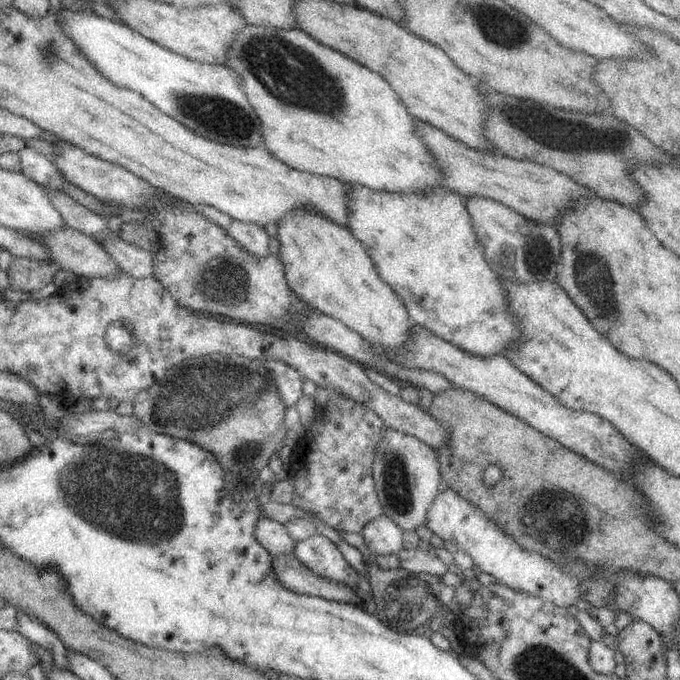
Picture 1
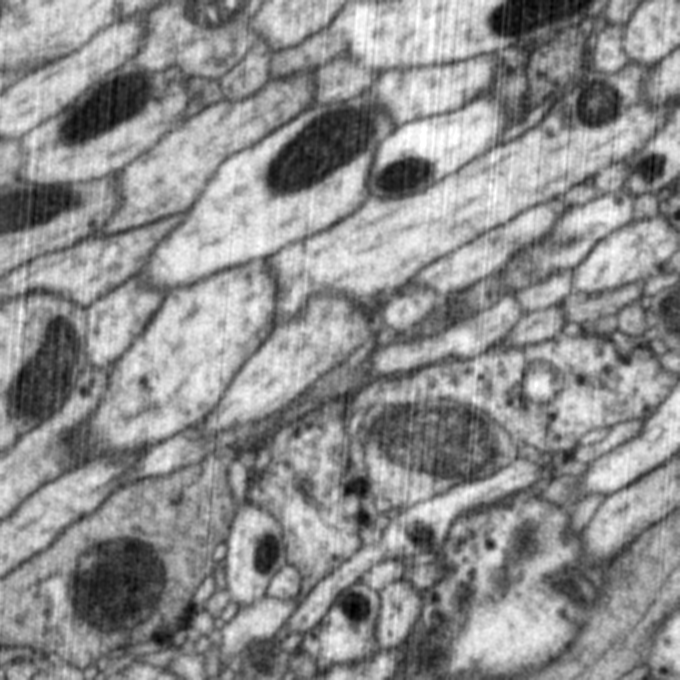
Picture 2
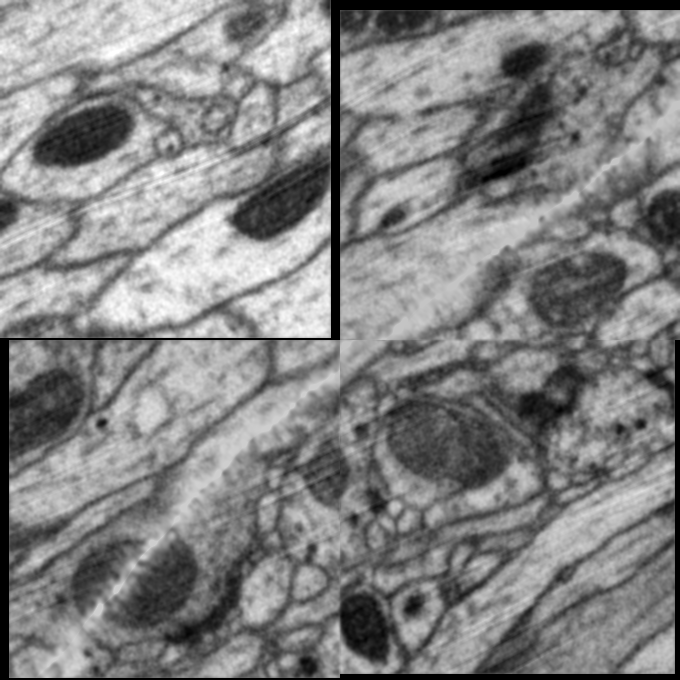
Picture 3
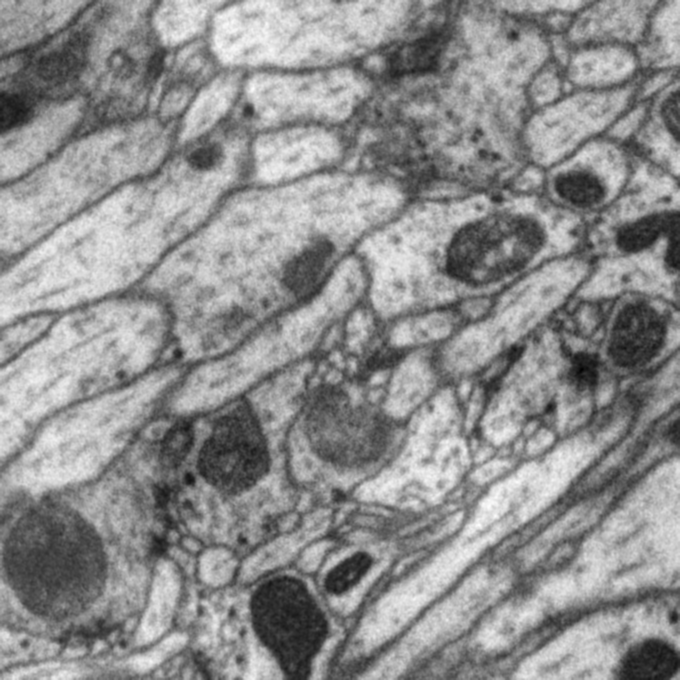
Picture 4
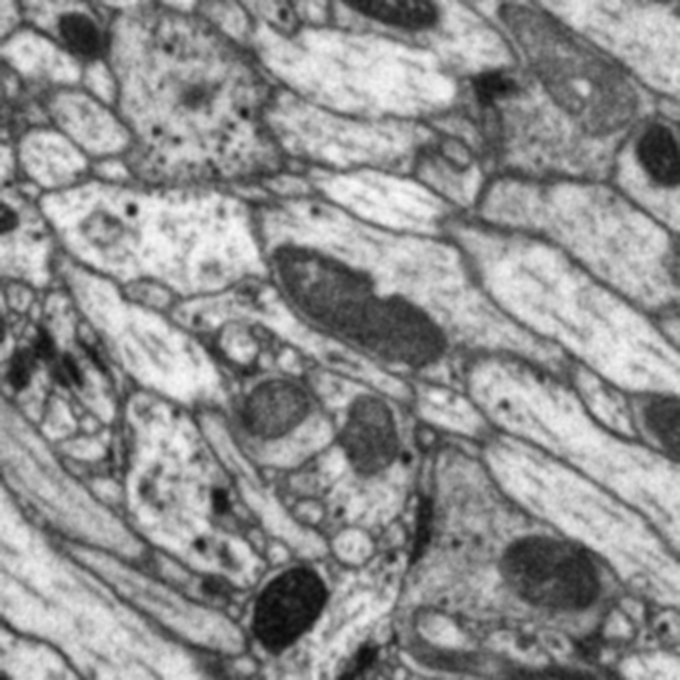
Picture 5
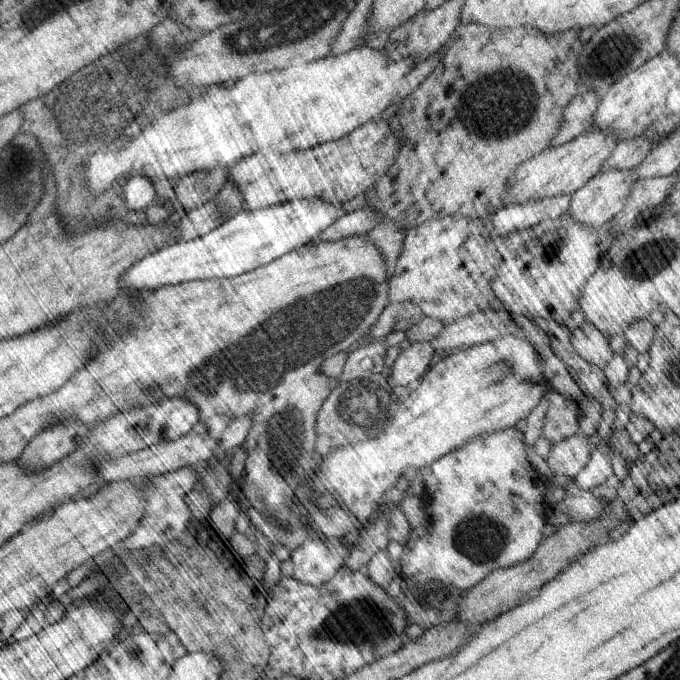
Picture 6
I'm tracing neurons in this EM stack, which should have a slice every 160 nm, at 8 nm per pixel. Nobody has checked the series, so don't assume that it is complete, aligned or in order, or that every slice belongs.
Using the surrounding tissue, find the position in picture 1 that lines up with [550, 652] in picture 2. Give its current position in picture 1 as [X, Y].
[123, 605]

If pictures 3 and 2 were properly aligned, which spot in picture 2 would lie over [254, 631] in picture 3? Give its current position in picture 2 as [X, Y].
[227, 632]

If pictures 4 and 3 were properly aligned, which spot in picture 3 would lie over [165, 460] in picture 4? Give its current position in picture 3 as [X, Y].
[261, 478]

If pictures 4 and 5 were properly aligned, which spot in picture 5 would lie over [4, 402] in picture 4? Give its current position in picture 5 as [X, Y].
[590, 447]

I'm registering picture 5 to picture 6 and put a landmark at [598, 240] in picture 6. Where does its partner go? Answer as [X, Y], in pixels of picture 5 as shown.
[67, 212]

